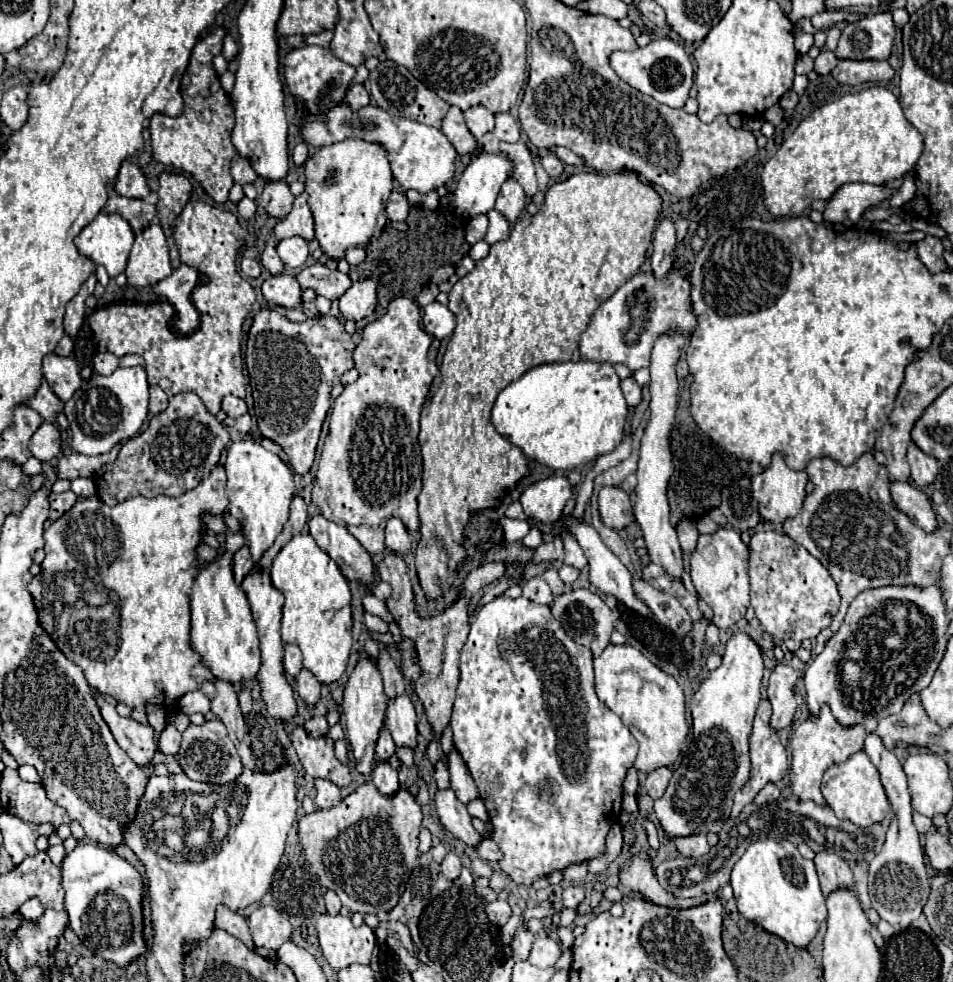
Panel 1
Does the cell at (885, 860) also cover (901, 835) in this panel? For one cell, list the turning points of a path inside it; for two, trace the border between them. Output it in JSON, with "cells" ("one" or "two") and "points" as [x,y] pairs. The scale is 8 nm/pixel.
{"cells":"one","points":[[900,843]]}

